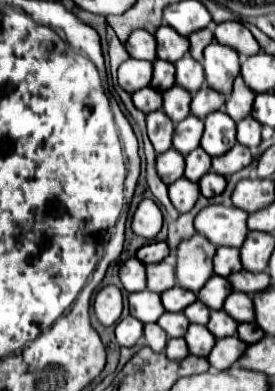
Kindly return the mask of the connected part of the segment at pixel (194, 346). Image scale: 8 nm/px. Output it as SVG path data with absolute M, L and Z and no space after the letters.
M191 324L183 338L189 346L189 352L197 354L197 356L207 356L207 352L215 344L215 336L211 336L211 332L205 326L199 326L199 324Z

